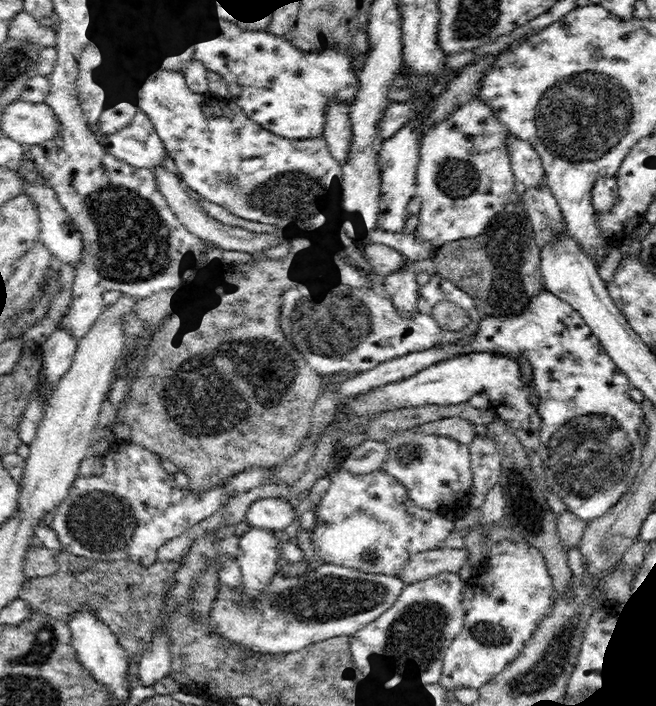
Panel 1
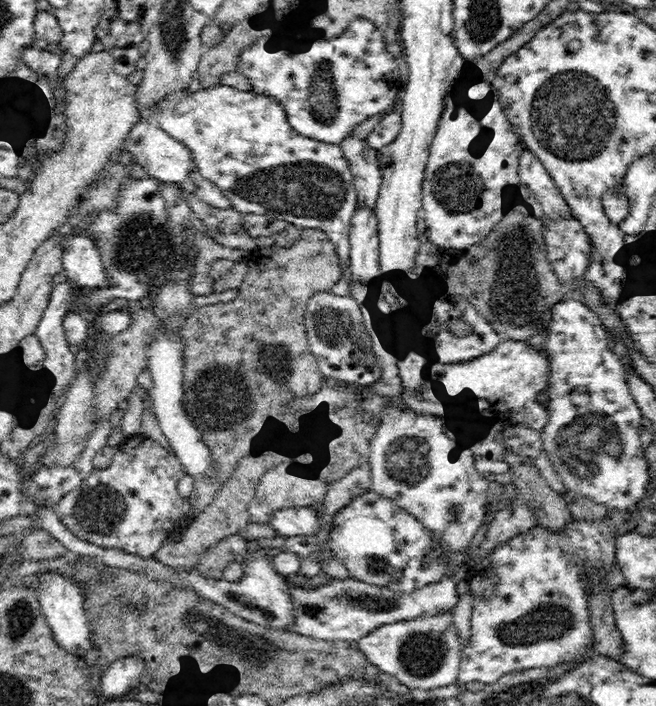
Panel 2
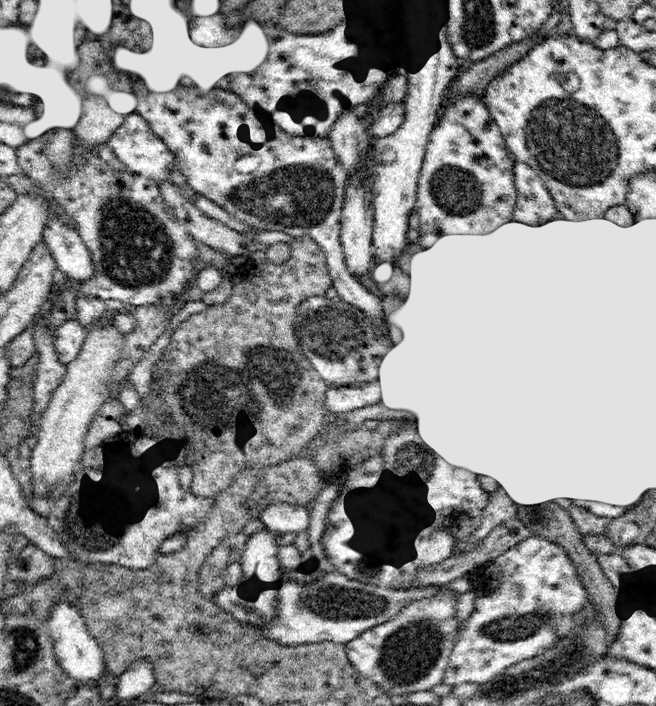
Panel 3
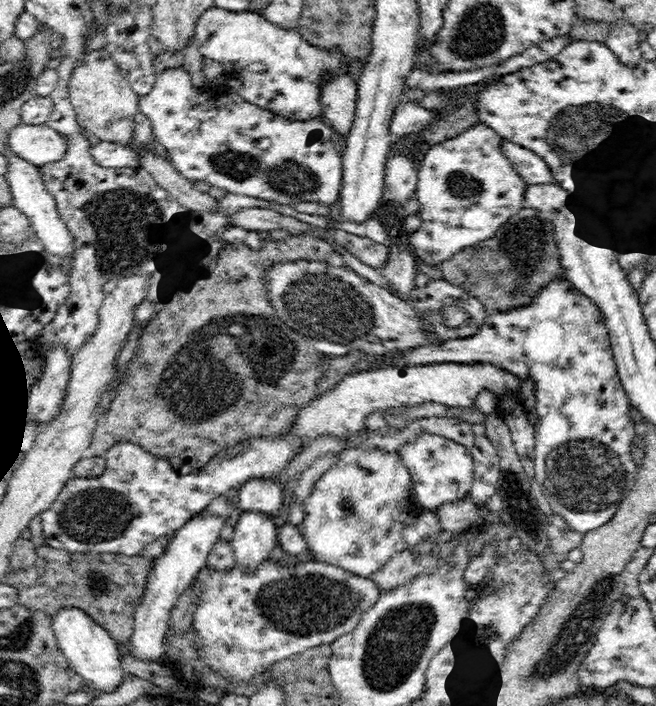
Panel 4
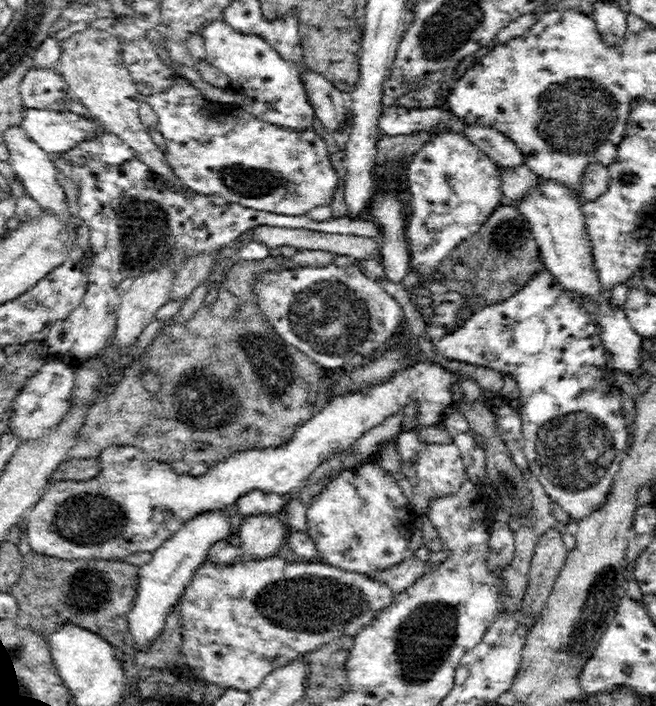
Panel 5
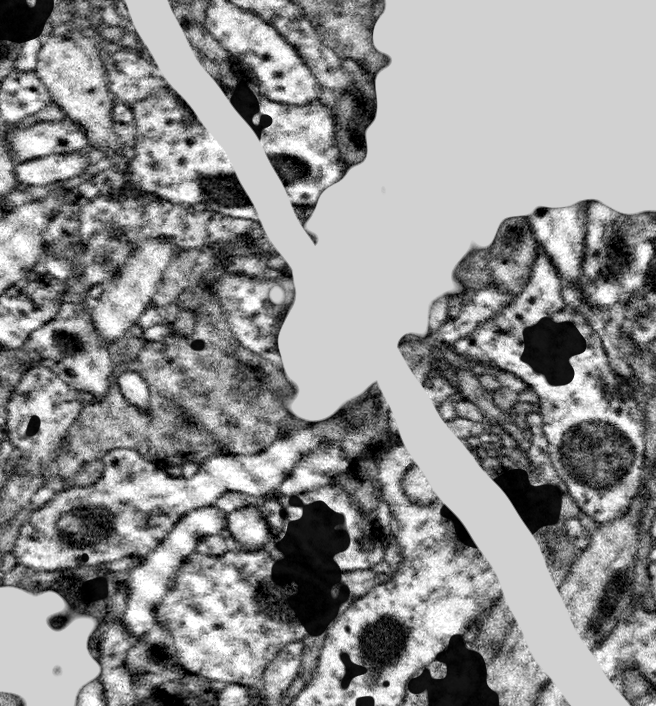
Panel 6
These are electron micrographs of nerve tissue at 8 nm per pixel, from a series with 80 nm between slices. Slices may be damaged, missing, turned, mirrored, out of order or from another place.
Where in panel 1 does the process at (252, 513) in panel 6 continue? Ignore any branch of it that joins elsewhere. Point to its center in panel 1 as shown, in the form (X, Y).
(256, 557)

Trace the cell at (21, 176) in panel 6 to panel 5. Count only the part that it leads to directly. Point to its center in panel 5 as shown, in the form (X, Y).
(109, 149)

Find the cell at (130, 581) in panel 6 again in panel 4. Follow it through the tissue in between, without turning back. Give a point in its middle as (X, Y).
(189, 550)

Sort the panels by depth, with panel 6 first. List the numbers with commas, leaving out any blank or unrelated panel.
6, 5, 4, 1, 3, 2

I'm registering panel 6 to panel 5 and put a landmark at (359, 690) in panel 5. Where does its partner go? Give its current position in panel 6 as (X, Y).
(331, 690)

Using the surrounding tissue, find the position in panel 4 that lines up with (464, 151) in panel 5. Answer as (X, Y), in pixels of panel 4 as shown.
(479, 158)

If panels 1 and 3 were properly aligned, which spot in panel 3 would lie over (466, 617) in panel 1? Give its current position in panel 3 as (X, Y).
(471, 618)

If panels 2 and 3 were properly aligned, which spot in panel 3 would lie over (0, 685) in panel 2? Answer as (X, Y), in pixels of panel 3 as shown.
(8, 705)

